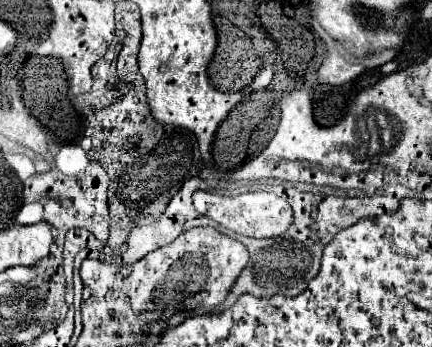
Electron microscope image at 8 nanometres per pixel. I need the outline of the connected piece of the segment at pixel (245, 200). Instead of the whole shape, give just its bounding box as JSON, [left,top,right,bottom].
[193,190,291,238]

